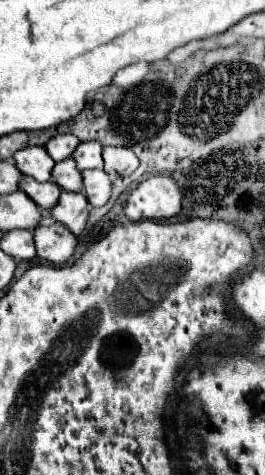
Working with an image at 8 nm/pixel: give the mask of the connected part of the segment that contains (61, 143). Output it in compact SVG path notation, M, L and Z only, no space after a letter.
M58 134L58 136L48 140L46 150L54 158L54 162L60 162L64 158L70 158L78 144L80 144L80 140L76 136L72 136L72 134Z

